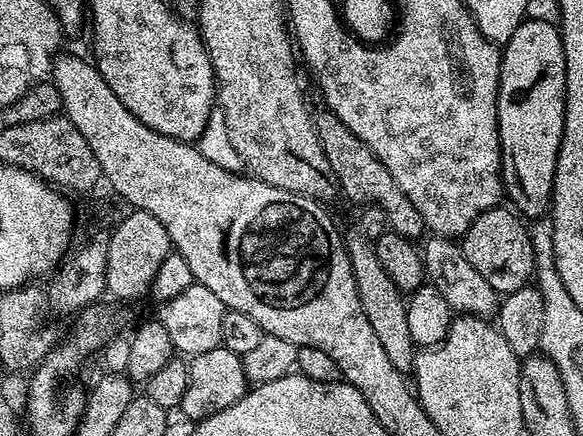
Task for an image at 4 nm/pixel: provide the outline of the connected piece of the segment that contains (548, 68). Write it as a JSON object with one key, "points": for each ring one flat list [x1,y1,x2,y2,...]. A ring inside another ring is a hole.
{"points":[[543,19,524,20,519,27,515,27,515,35,506,41,501,49,501,70,499,71,499,91,497,92,497,122,499,123,499,143,501,144,501,184,506,198,509,197,512,208,518,214,529,219,537,219,541,213,550,208,553,195,553,180,555,179,555,167,559,159,559,147,563,139,563,127,565,126,565,84,567,83,567,63,565,62,565,52,563,51,563,39,561,31,557,25,547,23]]}

